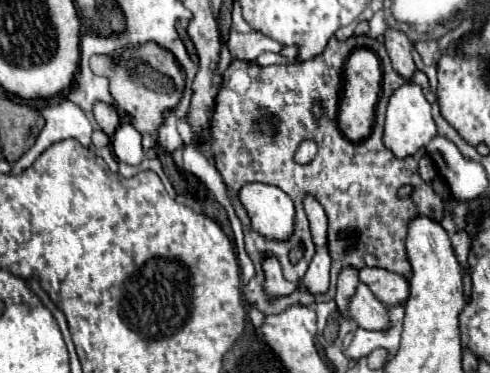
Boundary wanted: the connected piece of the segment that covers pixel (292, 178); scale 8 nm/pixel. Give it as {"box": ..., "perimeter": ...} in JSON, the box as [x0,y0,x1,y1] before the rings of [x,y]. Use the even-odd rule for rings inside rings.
{"box":[211,35,445,315],"perimeter":[[[363,35],[363,47],[369,47],[375,51],[383,65],[383,95],[377,105],[377,119],[373,125],[373,133],[361,141],[351,143],[337,127],[337,103],[341,93],[341,69],[357,45],[357,39],[345,39],[339,41],[335,37],[329,39],[325,51],[309,61],[293,61],[287,65],[269,65],[259,67],[255,61],[231,61],[229,69],[225,71],[225,83],[217,95],[215,101],[215,113],[211,119],[211,151],[215,157],[217,171],[221,173],[229,199],[235,207],[237,217],[243,223],[245,233],[245,247],[255,263],[255,277],[243,287],[243,297],[247,303],[255,303],[265,315],[275,315],[289,307],[289,303],[303,301],[305,305],[317,303],[317,301],[331,301],[335,297],[335,281],[339,267],[345,267],[351,263],[355,269],[361,267],[383,267],[387,271],[401,273],[405,277],[411,277],[411,263],[407,259],[405,249],[405,237],[407,237],[407,225],[415,217],[429,217],[437,223],[445,217],[445,203],[441,197],[419,177],[417,173],[417,161],[413,157],[407,159],[395,159],[391,151],[385,149],[381,139],[381,127],[385,119],[385,107],[389,101],[389,95],[405,83],[405,79],[393,71],[391,61],[387,57],[387,51],[381,41],[371,39]],[[245,69],[251,77],[251,89],[247,89],[243,95],[231,91],[227,87],[227,79],[231,71]],[[311,99],[319,99],[325,107],[325,113],[321,121],[315,121],[311,117]],[[271,113],[275,123],[267,123],[267,131],[261,133],[261,115]],[[315,139],[319,145],[317,157],[305,165],[295,163],[293,155],[301,141]],[[245,183],[269,183],[279,189],[283,189],[287,195],[295,199],[297,209],[297,225],[295,233],[289,241],[267,241],[257,231],[251,229],[251,221],[245,213],[245,207],[241,205],[237,191]],[[403,185],[411,185],[413,193],[405,199],[399,197],[399,189]],[[313,195],[329,217],[329,251],[333,259],[331,267],[331,287],[325,295],[301,295],[301,299],[267,299],[267,293],[263,293],[263,257],[275,255],[283,267],[283,277],[287,281],[299,281],[303,279],[311,257],[315,255],[315,245],[311,241],[309,233],[309,221],[303,209],[303,197]],[[343,231],[357,233],[357,239],[343,239]],[[293,247],[303,247],[303,259],[301,265],[289,263],[289,251]]]}

